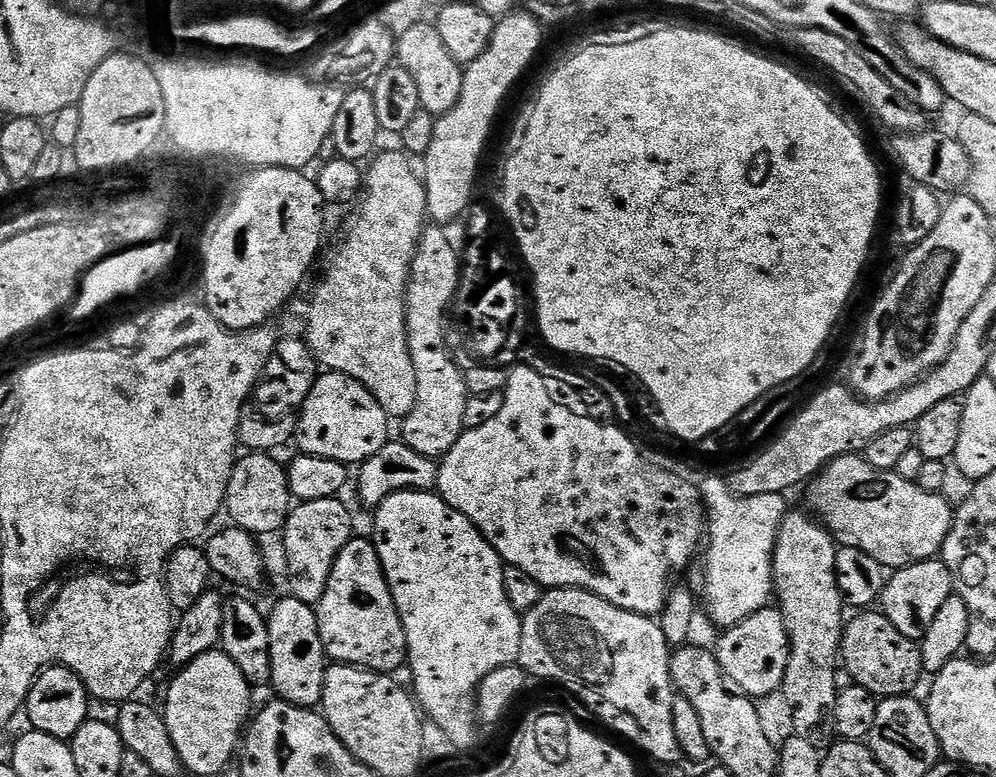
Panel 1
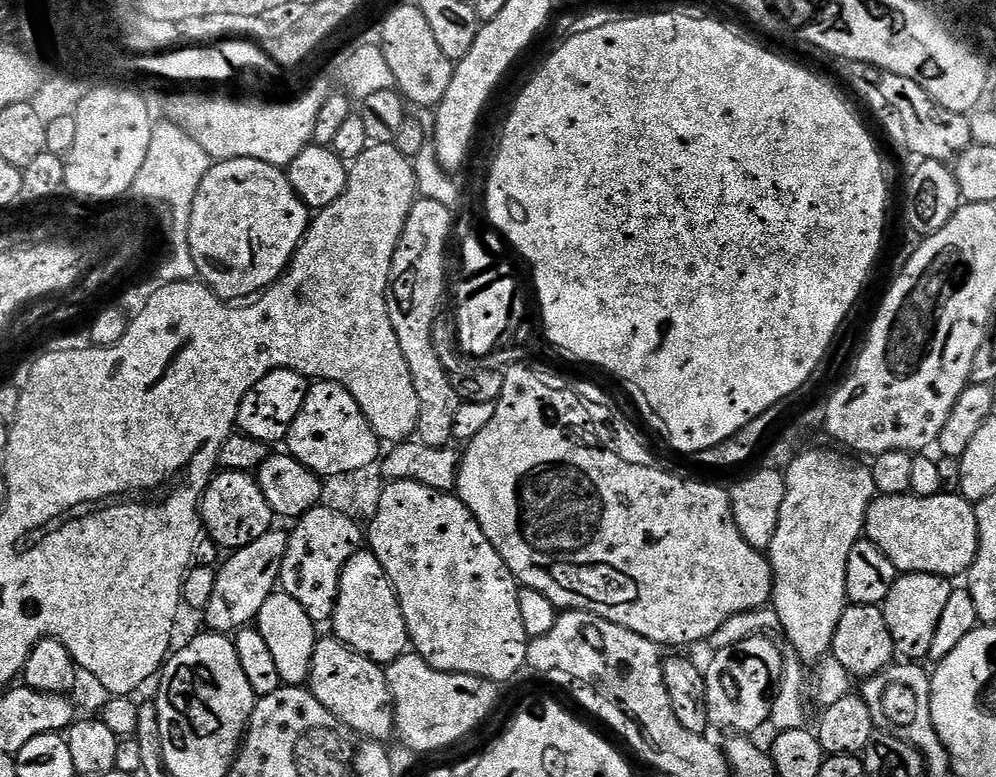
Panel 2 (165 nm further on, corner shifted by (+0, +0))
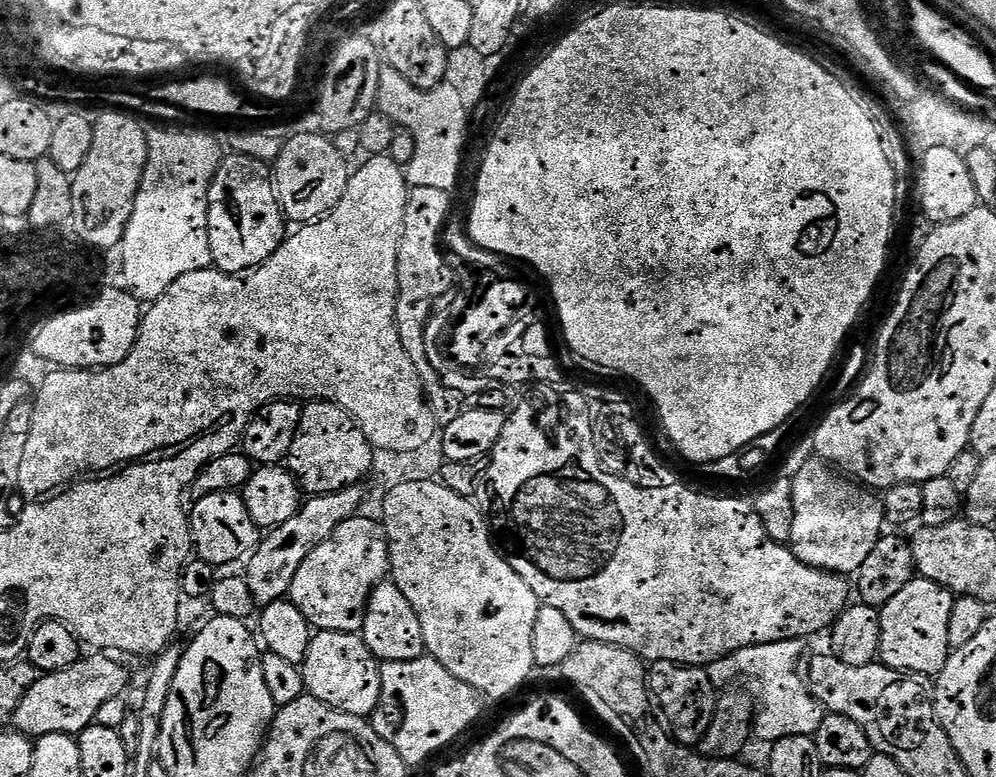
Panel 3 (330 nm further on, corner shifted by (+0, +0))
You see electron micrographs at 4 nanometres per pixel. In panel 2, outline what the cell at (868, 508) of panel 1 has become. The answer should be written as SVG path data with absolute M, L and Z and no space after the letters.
M877 495L868 507L866 536L867 539L873 540L879 546L882 552L886 554L886 558L890 558L890 562L900 574L917 572L918 574L930 574L931 576L943 576L945 578L963 577L971 568L980 550L976 509L961 495Z

